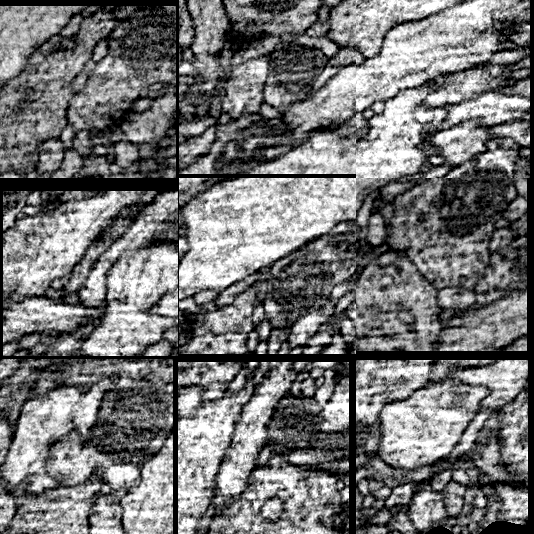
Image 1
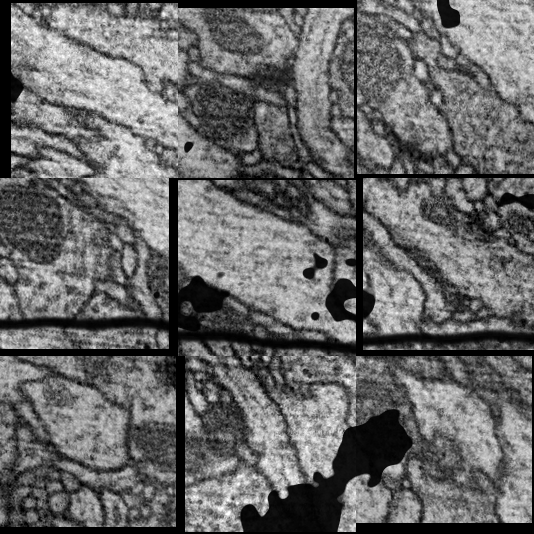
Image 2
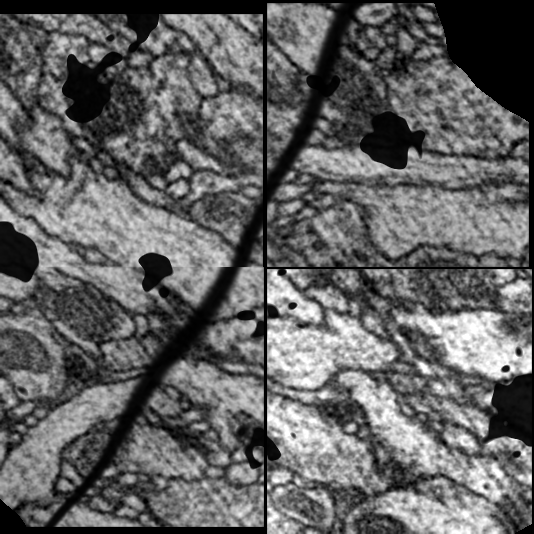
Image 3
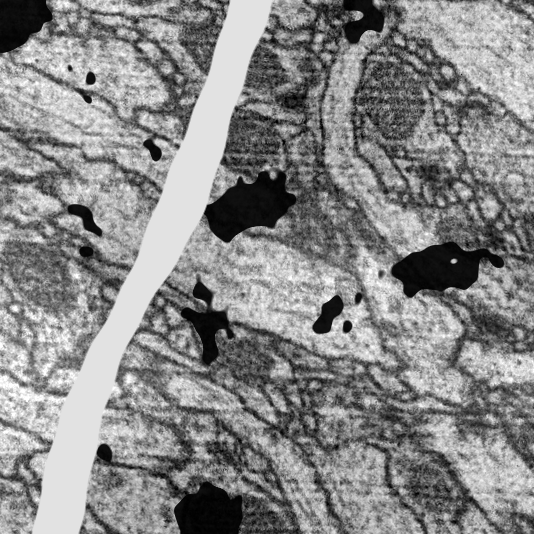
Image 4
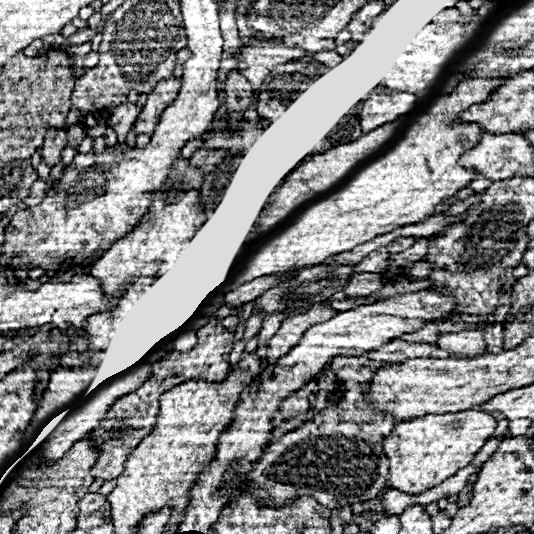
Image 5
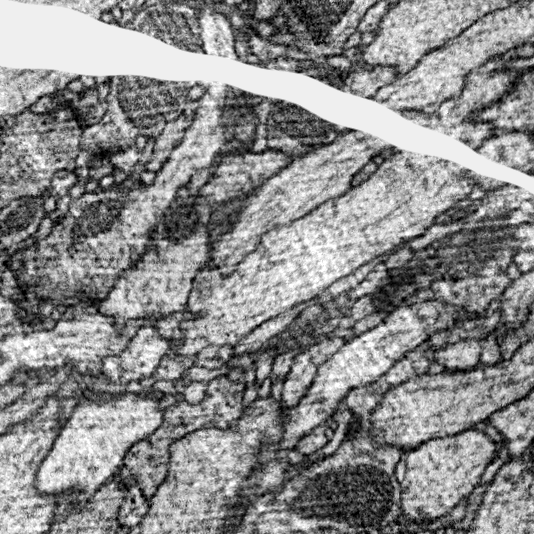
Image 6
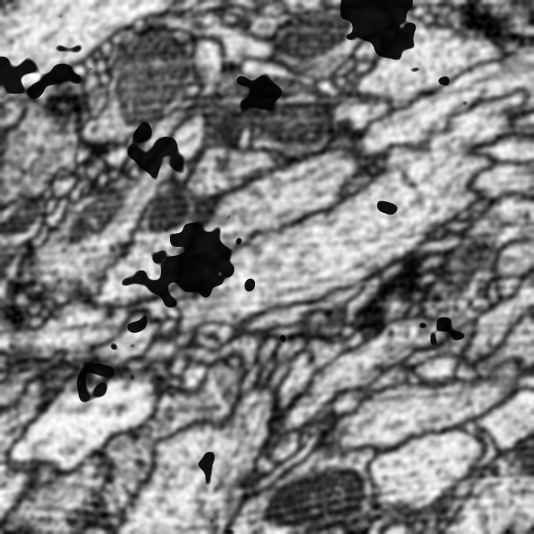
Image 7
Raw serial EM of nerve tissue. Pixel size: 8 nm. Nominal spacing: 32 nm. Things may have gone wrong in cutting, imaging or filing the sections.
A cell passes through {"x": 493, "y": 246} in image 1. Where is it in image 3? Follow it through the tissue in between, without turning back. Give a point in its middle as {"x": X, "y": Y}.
{"x": 138, "y": 58}

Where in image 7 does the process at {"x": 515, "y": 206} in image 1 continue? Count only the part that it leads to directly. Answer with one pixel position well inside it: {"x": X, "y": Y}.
{"x": 507, "y": 287}

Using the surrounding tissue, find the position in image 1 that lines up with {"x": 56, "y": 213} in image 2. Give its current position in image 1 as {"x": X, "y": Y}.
{"x": 449, "y": 187}

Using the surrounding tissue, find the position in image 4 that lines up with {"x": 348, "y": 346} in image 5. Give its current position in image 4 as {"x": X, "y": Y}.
{"x": 201, "y": 409}

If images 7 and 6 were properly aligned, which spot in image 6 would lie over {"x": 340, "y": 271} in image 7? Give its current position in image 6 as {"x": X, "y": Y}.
{"x": 343, "y": 259}

